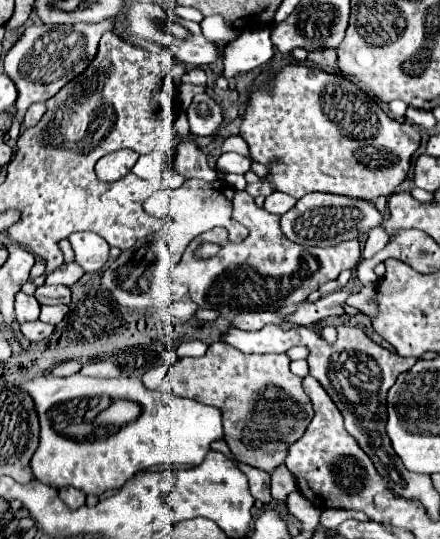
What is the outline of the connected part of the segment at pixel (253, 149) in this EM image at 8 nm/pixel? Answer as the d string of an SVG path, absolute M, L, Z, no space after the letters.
M290 63L286 67L282 67L274 77L270 77L268 81L260 83L254 91L250 91L246 95L246 111L244 111L244 119L242 119L242 125L240 125L240 135L244 137L244 141L248 143L250 147L250 157L252 161L256 163L264 163L268 169L270 169L270 175L268 179L282 191L282 193L288 193L296 199L304 197L306 193L314 193L314 191L320 191L320 193L334 193L334 195L346 195L346 197L354 197L354 199L366 199L366 201L376 201L378 197L388 197L394 193L394 189L406 179L408 171L410 171L410 161L412 161L412 155L414 151L420 147L420 131L418 127L406 123L406 121L394 121L390 119L382 109L380 105L366 93L362 91L356 83L348 81L346 77L342 75L336 75L336 73L326 73L326 71L320 71L316 69L316 65L308 65L308 63Z

